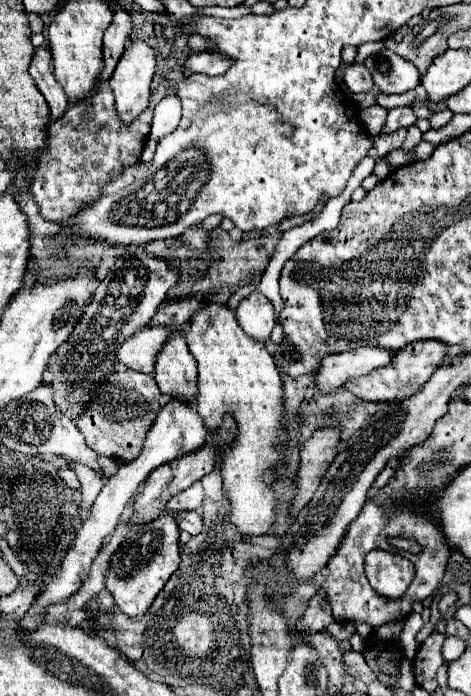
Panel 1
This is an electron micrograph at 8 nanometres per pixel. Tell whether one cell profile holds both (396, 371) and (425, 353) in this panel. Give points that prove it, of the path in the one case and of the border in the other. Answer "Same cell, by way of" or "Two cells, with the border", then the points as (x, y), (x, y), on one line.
Same cell, by way of (409, 362)

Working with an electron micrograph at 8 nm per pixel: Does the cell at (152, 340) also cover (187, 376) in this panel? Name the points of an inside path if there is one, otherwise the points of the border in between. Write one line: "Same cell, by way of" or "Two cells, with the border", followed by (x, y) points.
Two cells, with the border (152, 375), (152, 373), (154, 373), (155, 360), (158, 356), (159, 350), (163, 347), (163, 344), (166, 343), (167, 336), (170, 335), (172, 329)

